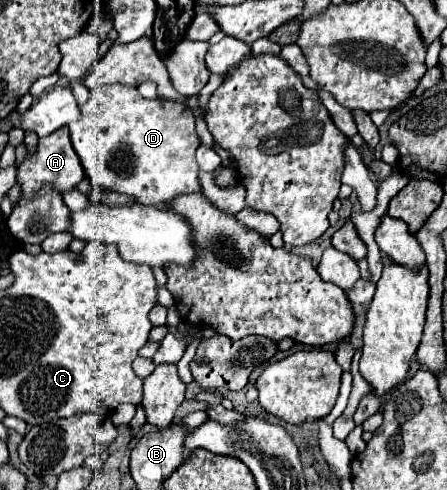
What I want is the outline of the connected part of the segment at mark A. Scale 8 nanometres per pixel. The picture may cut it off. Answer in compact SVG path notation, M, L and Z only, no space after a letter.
M68 127L54 131L50 137L40 137L36 151L26 153L26 159L22 161L22 165L18 165L18 185L20 185L22 199L32 199L34 195L38 195L42 185L48 185L48 183L58 193L72 191L84 177L86 177L86 171L82 167L82 161L76 155L76 151L72 149Z

